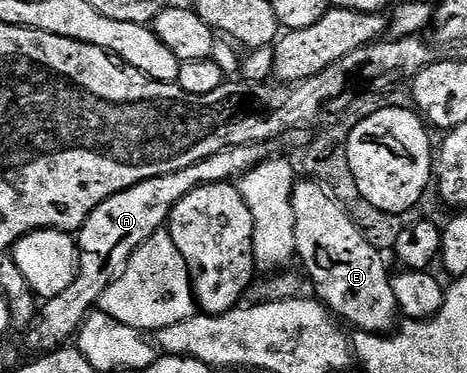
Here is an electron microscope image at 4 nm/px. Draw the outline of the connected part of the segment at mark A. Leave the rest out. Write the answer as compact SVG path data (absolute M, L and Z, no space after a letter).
M266 142L230 146L189 168L133 184L133 188L125 188L125 192L117 192L109 196L109 200L97 204L97 208L89 212L85 224L77 232L79 268L75 271L75 282L69 284L61 296L46 299L42 303L35 321L26 331L35 352L60 349L78 335L88 314L100 305L105 288L109 288L111 281L119 277L137 248L141 248L149 236L168 225L173 208L186 194L202 186L242 178L252 168L267 161L267 149L269 146Z

